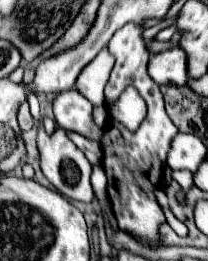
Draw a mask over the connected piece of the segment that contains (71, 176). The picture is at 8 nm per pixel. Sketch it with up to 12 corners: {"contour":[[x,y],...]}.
{"contour":[[38,125],[40,165],[68,199],[90,203],[90,163],[66,137]]}

